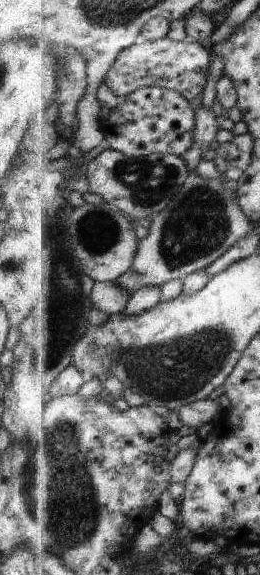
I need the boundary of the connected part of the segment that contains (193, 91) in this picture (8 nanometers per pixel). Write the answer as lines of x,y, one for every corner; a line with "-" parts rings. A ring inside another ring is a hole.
169,36
159,41
140,40
119,54
114,68
106,77
106,85
112,93
119,97
131,95
144,87
160,87
181,93
189,103
201,95
207,77
209,65
214,58
213,51
205,48
199,42
190,38
185,41
175,41

